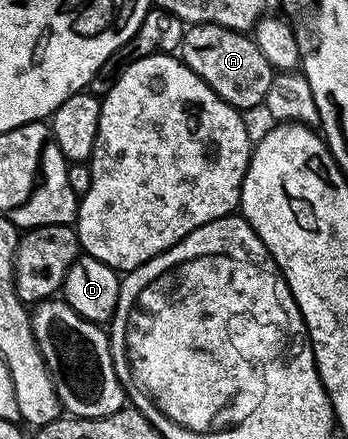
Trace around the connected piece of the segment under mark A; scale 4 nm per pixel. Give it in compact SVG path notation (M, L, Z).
M217 24L187 25L178 56L194 74L198 74L198 78L202 78L202 82L206 82L206 86L210 86L210 90L214 90L214 94L218 94L218 98L241 110L259 109L274 77L274 69L249 33L235 32Z

